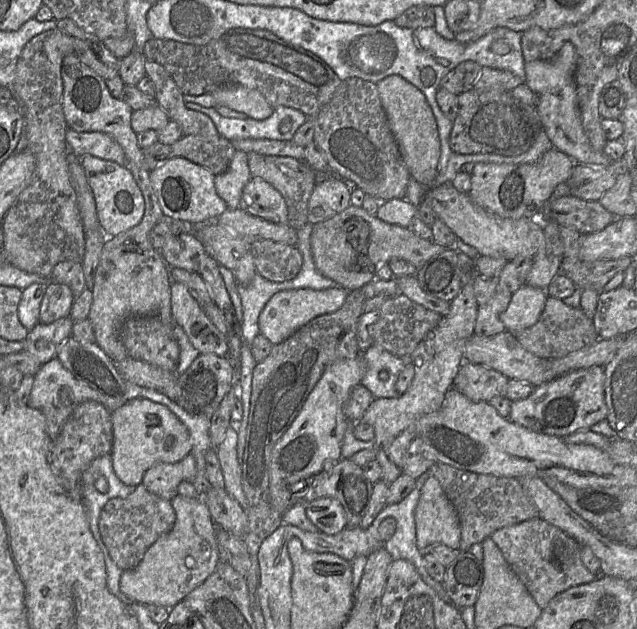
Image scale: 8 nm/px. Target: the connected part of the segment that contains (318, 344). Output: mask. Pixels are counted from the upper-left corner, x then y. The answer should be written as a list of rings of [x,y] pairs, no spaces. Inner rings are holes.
[[[361,289],[349,291],[339,310],[312,319],[285,341],[274,345],[270,354],[257,363],[253,370],[241,460],[241,484],[246,496],[247,533],[244,538],[251,560],[247,581],[255,596],[258,596],[260,582],[258,551],[262,542],[284,523],[282,515],[269,502],[272,450],[291,426],[324,371],[336,361],[354,359],[361,355],[357,344],[357,323],[366,300]]]

